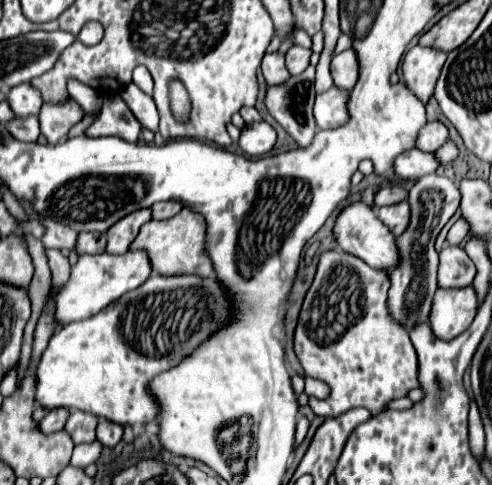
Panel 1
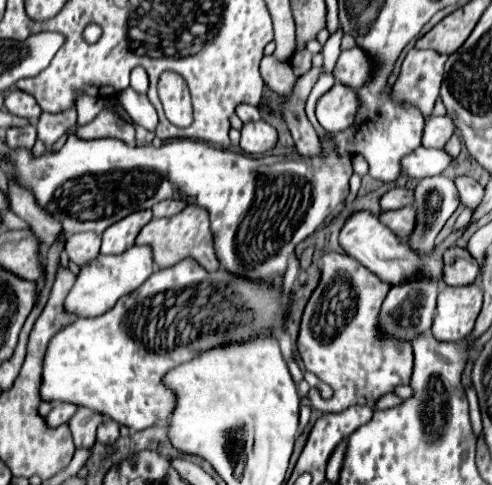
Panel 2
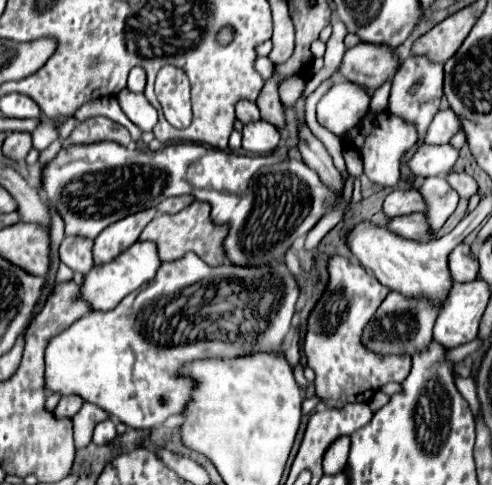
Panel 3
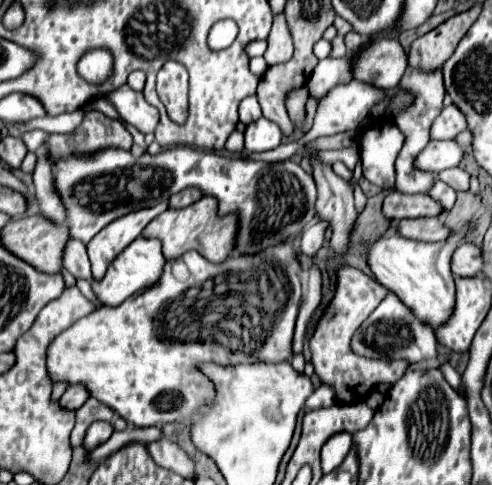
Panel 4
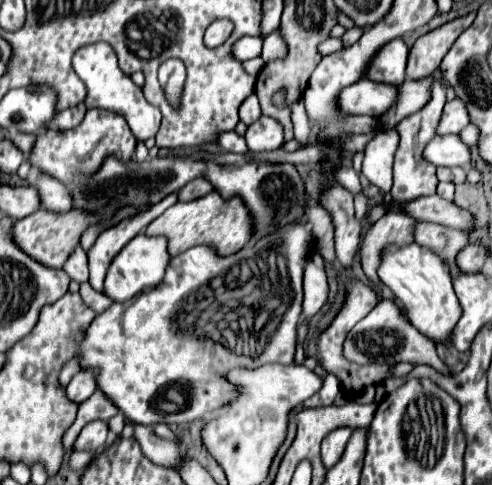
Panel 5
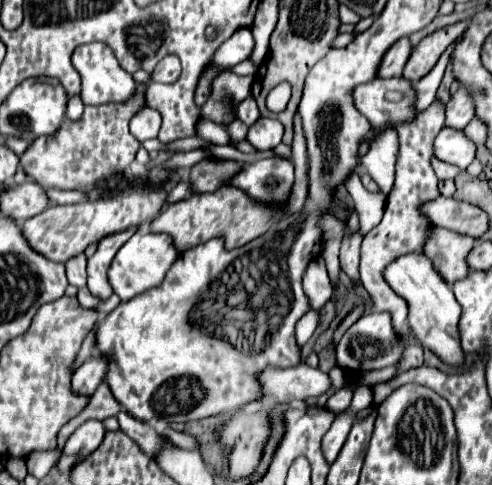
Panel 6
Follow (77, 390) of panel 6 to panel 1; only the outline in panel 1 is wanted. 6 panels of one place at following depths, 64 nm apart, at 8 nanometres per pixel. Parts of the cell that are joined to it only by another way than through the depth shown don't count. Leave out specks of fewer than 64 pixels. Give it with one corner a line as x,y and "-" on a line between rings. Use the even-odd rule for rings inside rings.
56,408
56,412
50,412
50,418
42,418
38,422
38,428
42,434
52,434
64,428
64,420
68,418
68,410
66,408

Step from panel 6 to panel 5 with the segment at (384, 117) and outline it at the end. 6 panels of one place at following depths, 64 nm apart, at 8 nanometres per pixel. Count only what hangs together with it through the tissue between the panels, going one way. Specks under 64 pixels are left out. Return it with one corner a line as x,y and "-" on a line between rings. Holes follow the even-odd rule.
358,80
352,86
340,90
336,106
342,114
350,116
380,116
396,102
396,88
388,84
376,84
372,80

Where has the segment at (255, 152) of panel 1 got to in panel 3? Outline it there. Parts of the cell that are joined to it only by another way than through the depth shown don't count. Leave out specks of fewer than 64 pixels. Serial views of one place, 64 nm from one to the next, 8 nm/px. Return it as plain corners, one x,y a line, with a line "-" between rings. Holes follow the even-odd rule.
266,120
250,122
242,130
242,148
246,152
254,152
254,154
272,152
278,146
278,140
280,140
280,134
276,126
272,126

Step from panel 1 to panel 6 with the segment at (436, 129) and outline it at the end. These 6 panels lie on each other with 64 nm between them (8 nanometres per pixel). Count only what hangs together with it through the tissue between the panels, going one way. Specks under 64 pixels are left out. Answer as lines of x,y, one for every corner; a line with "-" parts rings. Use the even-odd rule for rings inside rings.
458,88
458,92
452,94
452,98
446,104
446,122
444,122
444,126
462,130
462,128
466,128
466,124
472,118
474,118
472,96
468,96
468,92
464,92
464,88

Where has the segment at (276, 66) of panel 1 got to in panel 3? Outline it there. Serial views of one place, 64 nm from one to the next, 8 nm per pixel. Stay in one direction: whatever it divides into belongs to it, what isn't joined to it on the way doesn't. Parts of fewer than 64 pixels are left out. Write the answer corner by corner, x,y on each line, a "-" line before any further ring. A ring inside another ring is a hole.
258,58
256,60
256,70
264,80
270,80
274,76
274,64
268,58
-
296,74
296,76
290,76
290,78
284,78
280,80
280,100
286,104
286,106
294,106
296,100
300,98
300,90
304,88
304,76
302,74

